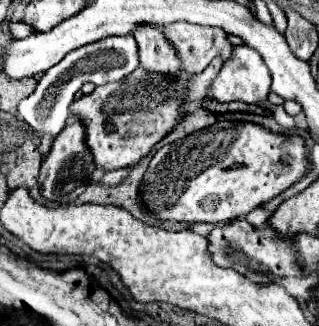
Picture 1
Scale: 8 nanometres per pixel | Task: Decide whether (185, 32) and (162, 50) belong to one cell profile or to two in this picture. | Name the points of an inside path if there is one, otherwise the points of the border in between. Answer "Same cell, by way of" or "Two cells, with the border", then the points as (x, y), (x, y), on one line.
Two cells, with the border (162, 28), (162, 33), (164, 33), (170, 45), (174, 48), (178, 59), (181, 61), (183, 73)

